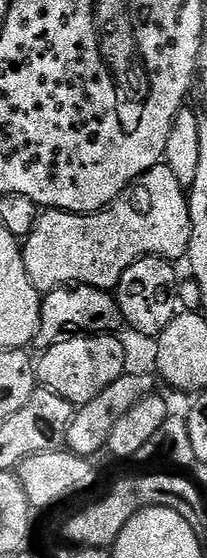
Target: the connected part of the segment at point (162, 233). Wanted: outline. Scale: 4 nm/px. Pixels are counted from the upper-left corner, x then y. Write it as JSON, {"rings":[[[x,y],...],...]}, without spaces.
{"rings":[[[163,163],[155,165],[148,173],[133,181],[112,204],[96,213],[68,213],[65,209],[49,209],[41,212],[34,223],[34,231],[23,238],[26,275],[40,294],[49,293],[61,287],[89,285],[95,289],[115,290],[122,275],[136,261],[144,257],[163,257],[173,263],[187,258],[190,243],[190,211],[185,186],[174,179],[174,171]]]}

